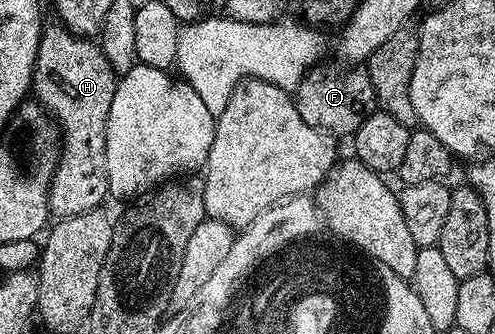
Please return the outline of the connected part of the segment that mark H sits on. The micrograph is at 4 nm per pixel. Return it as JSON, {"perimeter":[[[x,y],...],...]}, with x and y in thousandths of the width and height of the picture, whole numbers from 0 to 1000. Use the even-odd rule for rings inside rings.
{"perimeter":[[[119,66],[87,75],[73,195],[65,204],[63,272],[69,287],[73,275],[71,296],[97,326],[105,356],[113,362],[125,410],[121,500],[113,506],[97,584],[99,626],[115,650],[174,641],[182,629],[204,620],[212,608],[208,599],[220,596],[214,449],[222,437],[222,362],[236,249],[238,222],[222,198],[214,162],[192,117],[154,108]]]}

